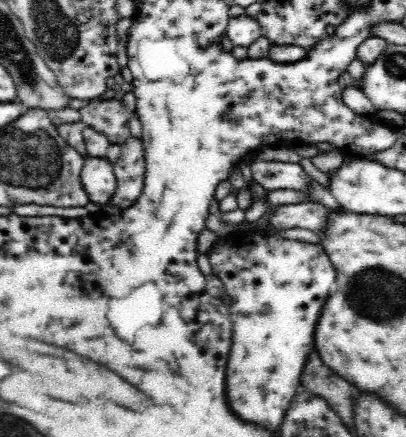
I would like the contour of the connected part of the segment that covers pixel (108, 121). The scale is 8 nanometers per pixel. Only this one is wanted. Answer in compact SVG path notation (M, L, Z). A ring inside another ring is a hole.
M120 97L110 101L90 101L90 105L80 109L80 119L86 127L104 133L112 145L122 145L132 137L128 127L130 109L124 107Z

